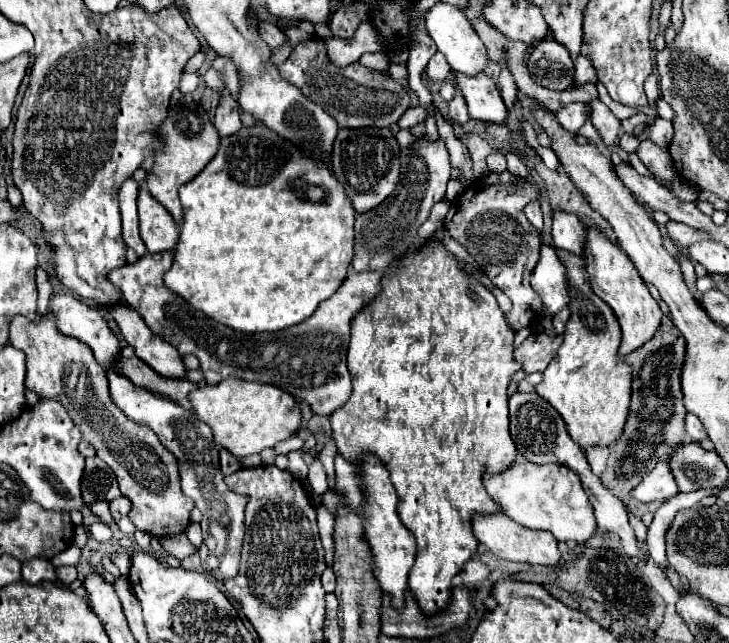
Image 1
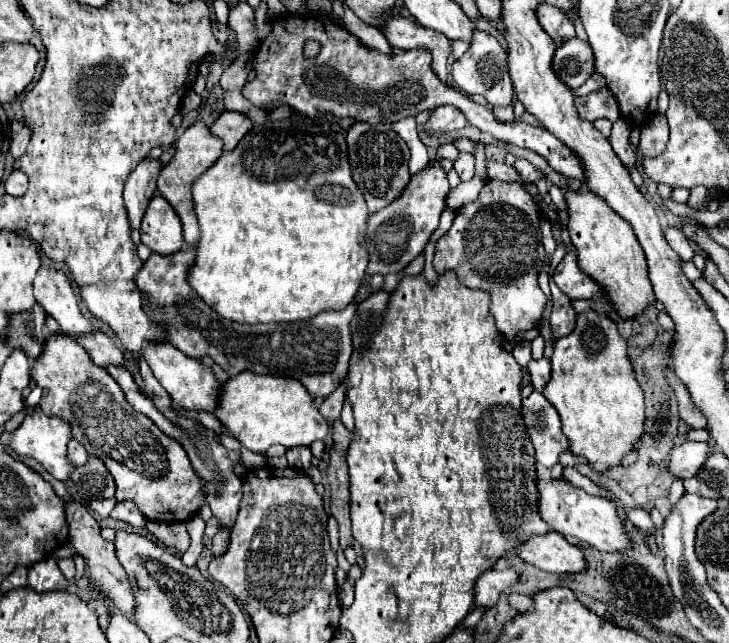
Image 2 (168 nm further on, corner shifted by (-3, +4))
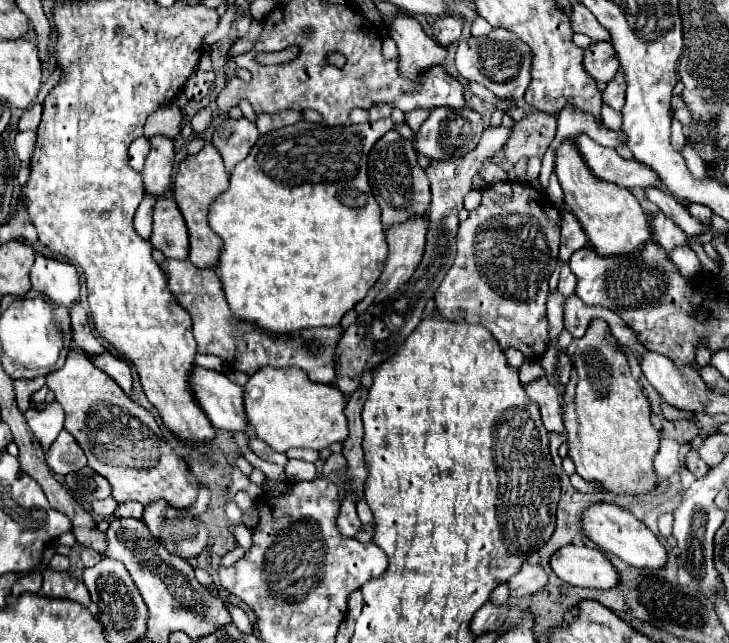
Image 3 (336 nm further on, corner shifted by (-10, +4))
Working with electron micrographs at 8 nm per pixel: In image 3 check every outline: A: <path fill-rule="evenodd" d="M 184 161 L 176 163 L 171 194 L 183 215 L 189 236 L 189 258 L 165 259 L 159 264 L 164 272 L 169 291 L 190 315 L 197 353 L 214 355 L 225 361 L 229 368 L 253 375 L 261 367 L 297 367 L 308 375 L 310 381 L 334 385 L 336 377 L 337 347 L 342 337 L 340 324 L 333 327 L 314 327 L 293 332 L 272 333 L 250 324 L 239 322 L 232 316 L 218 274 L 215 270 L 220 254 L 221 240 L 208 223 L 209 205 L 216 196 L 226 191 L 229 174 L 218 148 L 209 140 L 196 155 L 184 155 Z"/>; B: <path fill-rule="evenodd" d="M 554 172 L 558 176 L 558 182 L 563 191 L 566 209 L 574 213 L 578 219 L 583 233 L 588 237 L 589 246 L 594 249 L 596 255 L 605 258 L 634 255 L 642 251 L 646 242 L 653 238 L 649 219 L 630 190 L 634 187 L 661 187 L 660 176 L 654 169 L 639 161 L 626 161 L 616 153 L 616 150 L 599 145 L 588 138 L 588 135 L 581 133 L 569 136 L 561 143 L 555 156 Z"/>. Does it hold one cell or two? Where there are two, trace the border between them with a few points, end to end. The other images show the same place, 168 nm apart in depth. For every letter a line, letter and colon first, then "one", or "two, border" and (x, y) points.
A: two, border (188, 258), (198, 266), (212, 266), (214, 268)
B: two, border (569, 138), (576, 153), (595, 176), (629, 190)

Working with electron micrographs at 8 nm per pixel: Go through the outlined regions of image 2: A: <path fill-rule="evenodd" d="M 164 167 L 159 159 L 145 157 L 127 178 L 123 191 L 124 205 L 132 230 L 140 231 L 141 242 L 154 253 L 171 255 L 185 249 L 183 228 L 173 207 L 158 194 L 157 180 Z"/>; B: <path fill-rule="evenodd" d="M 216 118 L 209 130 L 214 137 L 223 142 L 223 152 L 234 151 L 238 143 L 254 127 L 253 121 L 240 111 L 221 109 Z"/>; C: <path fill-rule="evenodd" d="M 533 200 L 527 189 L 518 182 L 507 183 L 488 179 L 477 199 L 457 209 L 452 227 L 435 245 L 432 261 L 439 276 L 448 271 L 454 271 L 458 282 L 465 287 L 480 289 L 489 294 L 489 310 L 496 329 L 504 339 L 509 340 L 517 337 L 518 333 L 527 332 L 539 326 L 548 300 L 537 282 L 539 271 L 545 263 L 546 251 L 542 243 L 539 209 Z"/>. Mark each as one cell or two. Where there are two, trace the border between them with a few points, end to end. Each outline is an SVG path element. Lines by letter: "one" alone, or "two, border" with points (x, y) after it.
A: two, border (157, 193), (148, 202), (142, 214), (139, 229)
B: one
C: one

